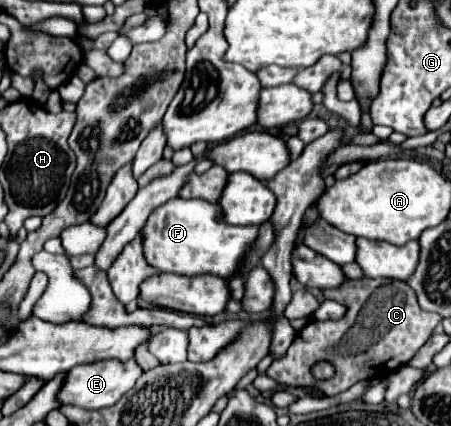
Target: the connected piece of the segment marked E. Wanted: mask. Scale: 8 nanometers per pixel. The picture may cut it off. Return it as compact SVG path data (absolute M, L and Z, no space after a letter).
M134 359L122 363L122 361L96 361L96 363L86 363L86 365L76 365L72 367L64 383L58 391L58 401L62 405L76 405L82 409L102 409L114 405L128 389L132 389L132 383L142 375L142 369Z

